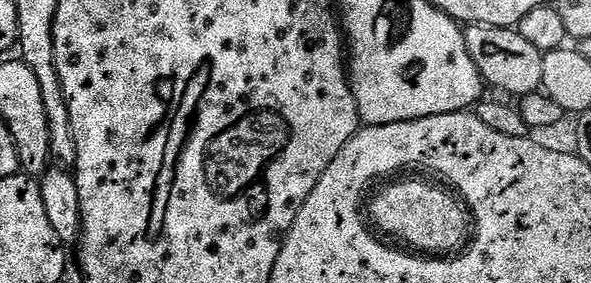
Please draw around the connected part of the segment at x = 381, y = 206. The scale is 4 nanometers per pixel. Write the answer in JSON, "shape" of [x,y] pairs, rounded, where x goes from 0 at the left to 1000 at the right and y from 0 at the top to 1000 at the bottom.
{"shape":[[[672,643],[633,693],[631,717],[626,728],[623,717],[621,756],[623,767],[624,756],[631,767],[633,802],[638,795],[648,823],[701,869],[692,873],[701,887],[717,890],[726,905],[751,901],[746,898],[751,883],[773,890],[790,855],[790,827],[787,841],[790,742],[758,668],[753,671],[745,671],[726,643]]]}

